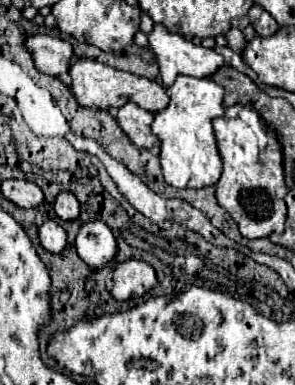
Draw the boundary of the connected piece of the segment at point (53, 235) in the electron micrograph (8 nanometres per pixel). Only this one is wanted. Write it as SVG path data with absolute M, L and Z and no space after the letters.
M44 220L44 224L38 228L40 244L48 252L62 252L66 248L66 232L64 228L54 220Z

